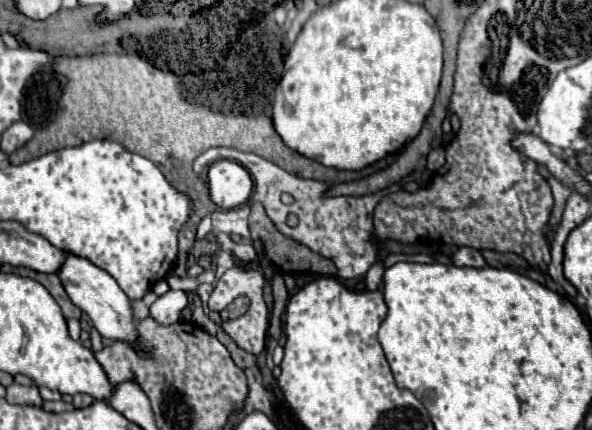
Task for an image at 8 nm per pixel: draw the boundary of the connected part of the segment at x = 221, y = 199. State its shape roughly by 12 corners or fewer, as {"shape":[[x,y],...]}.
{"shape":[[235,161],[209,167],[217,207],[247,203],[253,181]]}

